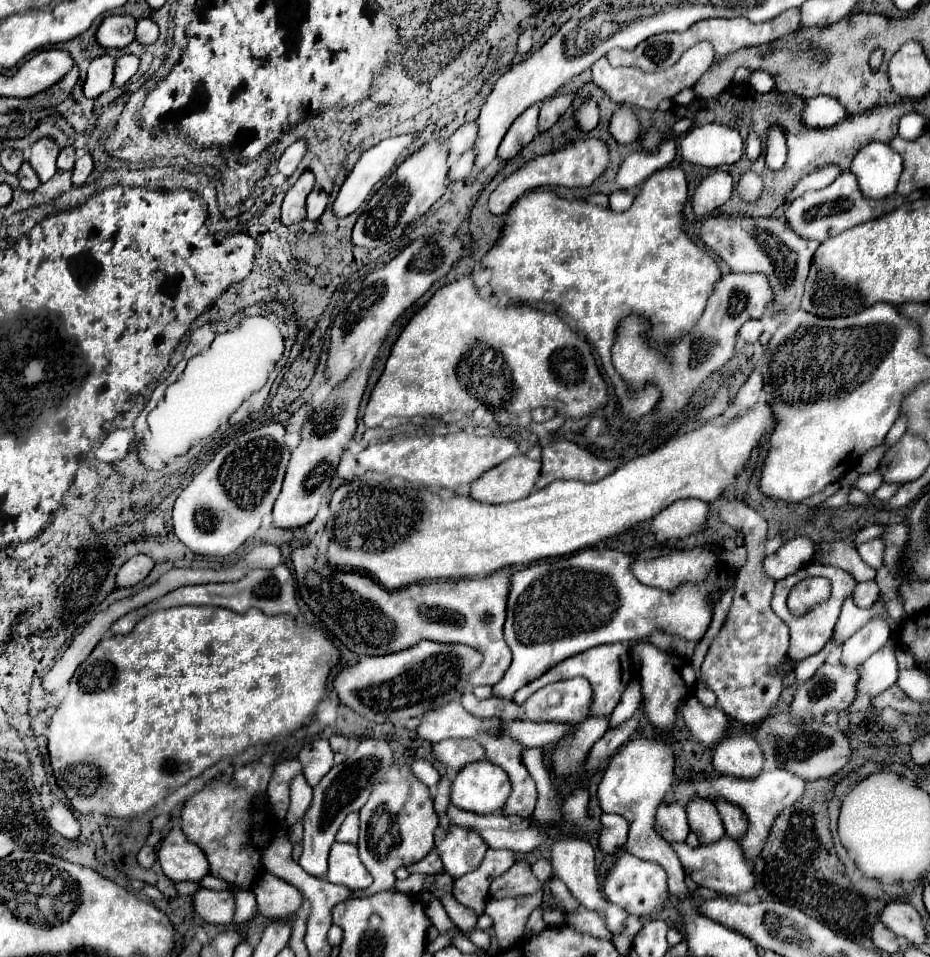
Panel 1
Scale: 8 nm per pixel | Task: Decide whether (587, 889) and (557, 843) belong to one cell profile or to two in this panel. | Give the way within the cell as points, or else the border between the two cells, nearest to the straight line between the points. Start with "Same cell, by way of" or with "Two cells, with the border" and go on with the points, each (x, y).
Same cell, by way of (580, 887)

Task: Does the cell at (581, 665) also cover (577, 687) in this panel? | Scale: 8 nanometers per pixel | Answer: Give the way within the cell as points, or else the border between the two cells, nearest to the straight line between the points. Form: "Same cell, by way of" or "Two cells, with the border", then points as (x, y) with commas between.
Two cells, with the border (513, 700), (516, 704), (523, 704), (534, 692), (548, 684), (560, 680), (584, 677), (590, 682), (594, 691), (594, 705), (591, 707), (591, 716)

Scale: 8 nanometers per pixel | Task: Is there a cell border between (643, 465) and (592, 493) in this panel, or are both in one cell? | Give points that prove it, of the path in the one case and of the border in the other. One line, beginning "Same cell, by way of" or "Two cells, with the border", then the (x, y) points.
Same cell, by way of (599, 496)

